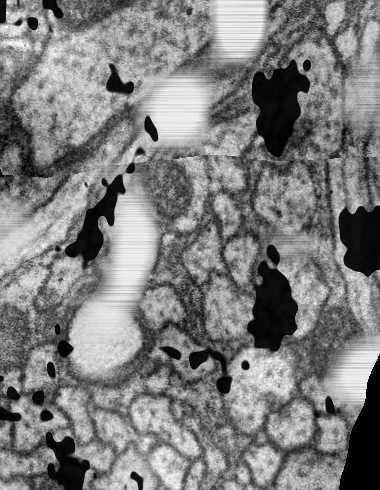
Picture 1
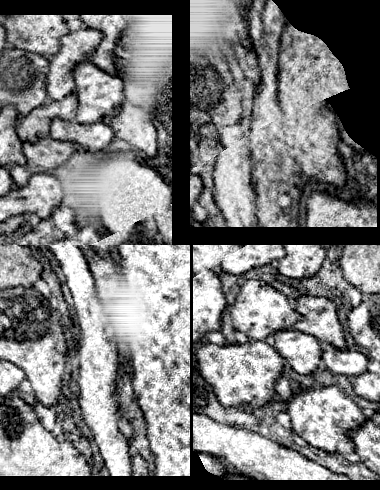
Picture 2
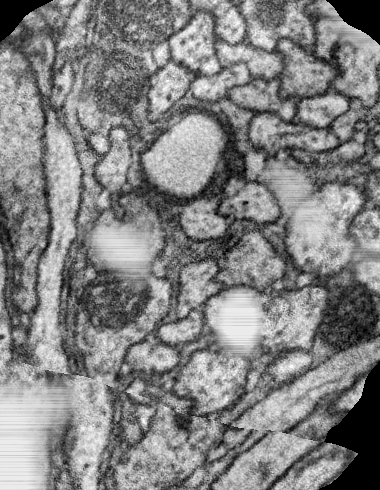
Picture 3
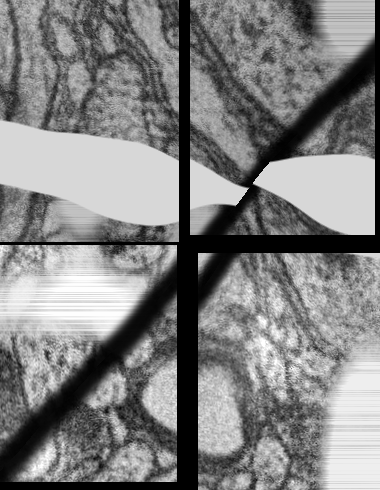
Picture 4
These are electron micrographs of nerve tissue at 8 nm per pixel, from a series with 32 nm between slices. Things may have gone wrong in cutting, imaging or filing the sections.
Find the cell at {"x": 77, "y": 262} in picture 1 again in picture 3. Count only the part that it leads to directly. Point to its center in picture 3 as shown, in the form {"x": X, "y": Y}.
{"x": 110, "y": 171}

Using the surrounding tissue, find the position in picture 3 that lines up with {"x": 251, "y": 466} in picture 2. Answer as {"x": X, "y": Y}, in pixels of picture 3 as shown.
{"x": 294, "y": 414}

